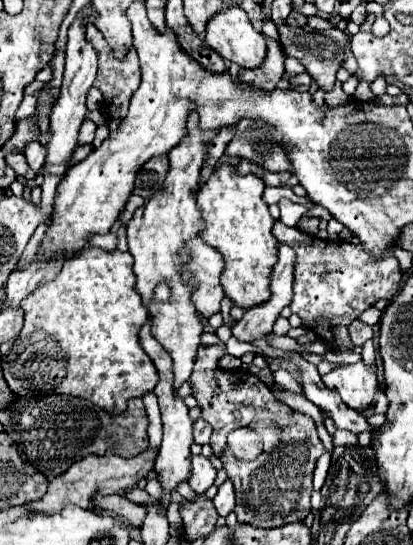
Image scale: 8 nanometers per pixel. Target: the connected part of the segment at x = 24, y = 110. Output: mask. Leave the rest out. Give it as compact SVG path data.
M25 96L23 98L23 102L21 102L21 106L19 106L19 110L17 110L17 120L21 120L21 118L27 118L27 116L33 116L35 114L35 96Z

